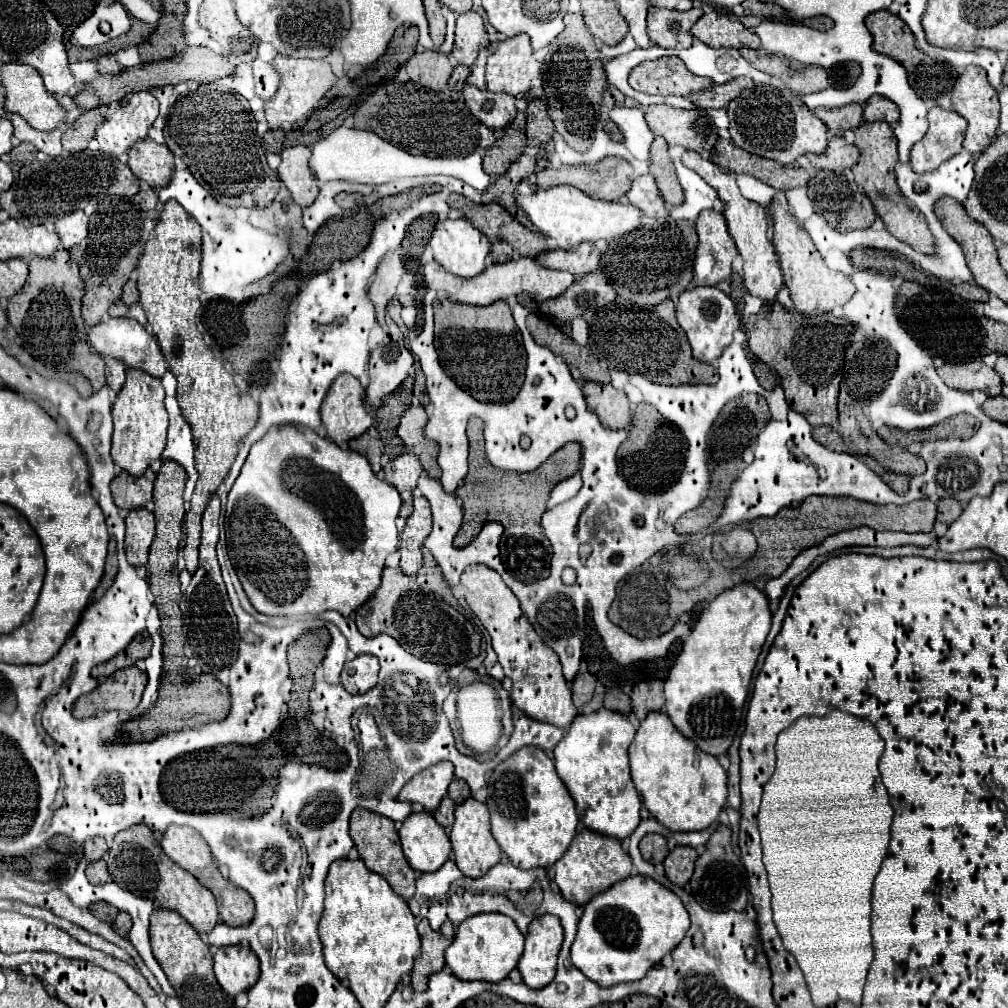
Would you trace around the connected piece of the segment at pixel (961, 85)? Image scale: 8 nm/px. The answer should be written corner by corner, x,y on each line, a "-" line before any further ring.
968,66
966,72
962,76
958,76
952,92
952,108
966,118
968,128
966,128
966,138
964,138
964,148
970,154
980,154
996,136
996,128
998,128
998,114
1000,114
1000,104
998,104
998,94
996,90
988,84
986,80
986,70
982,70
980,66

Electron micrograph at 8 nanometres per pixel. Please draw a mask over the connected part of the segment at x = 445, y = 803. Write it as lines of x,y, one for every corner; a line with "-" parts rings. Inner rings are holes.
446,796
446,798
442,798
442,802
440,802
440,808
436,810
436,814
434,814
434,818
436,818
436,822
440,824
440,826
444,826
444,828
450,828
452,826
452,822
454,822
454,808
456,808
456,804

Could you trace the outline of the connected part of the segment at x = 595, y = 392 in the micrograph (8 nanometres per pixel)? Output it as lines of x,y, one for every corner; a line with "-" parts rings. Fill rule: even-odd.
586,382
584,388
584,398
588,410
592,410
600,422
612,430
624,430
632,422
630,414
630,404
628,398
622,390
616,390
610,384
596,384
596,382

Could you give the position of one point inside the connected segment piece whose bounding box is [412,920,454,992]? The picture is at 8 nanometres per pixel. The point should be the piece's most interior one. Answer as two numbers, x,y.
431,960

